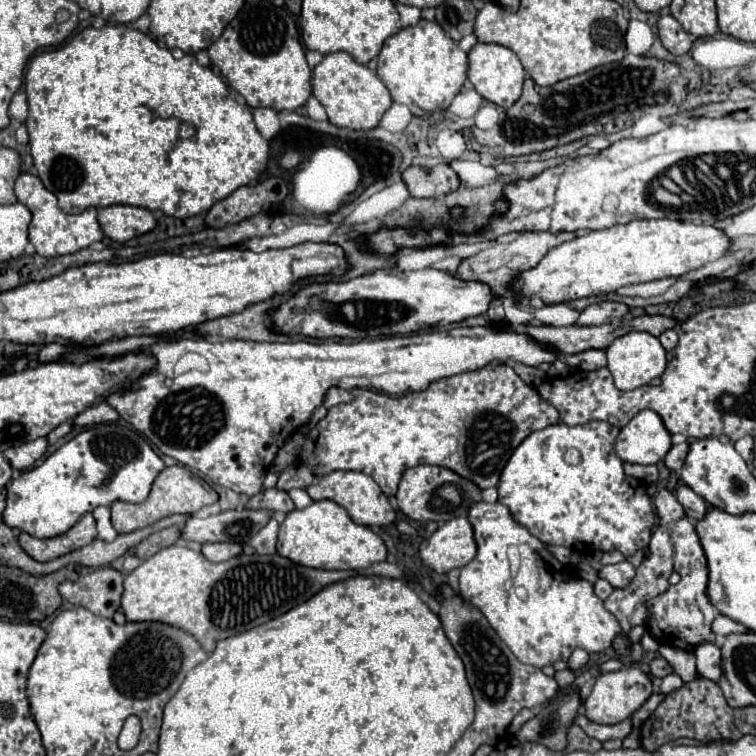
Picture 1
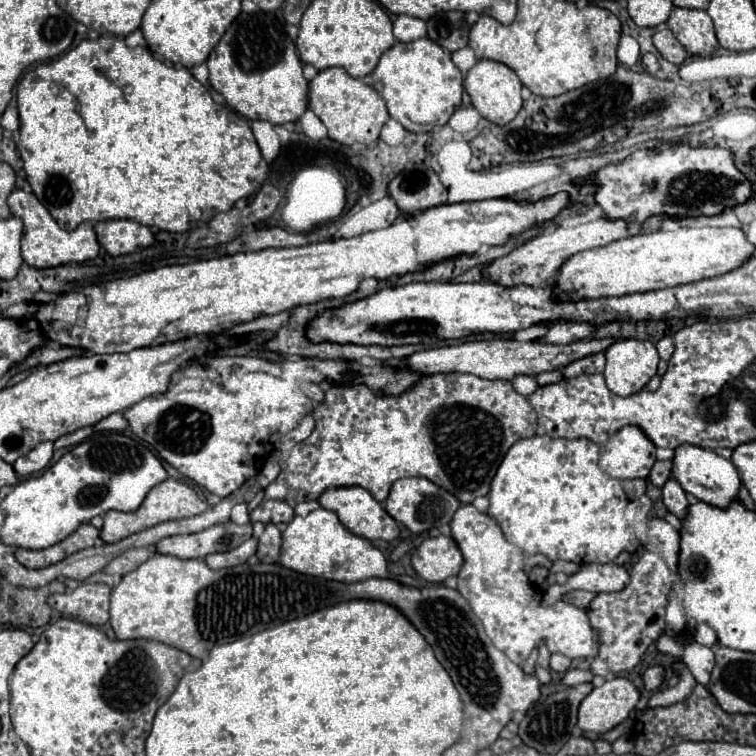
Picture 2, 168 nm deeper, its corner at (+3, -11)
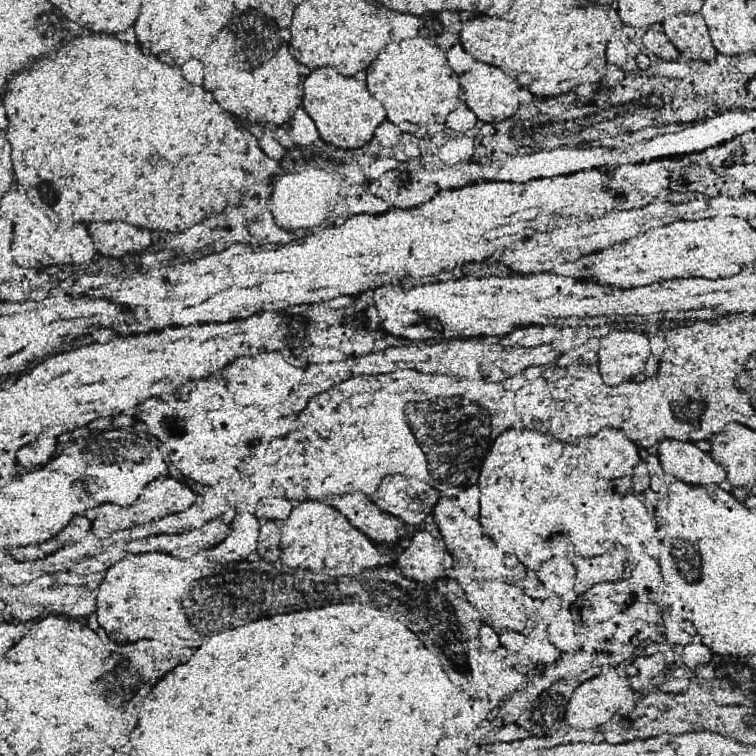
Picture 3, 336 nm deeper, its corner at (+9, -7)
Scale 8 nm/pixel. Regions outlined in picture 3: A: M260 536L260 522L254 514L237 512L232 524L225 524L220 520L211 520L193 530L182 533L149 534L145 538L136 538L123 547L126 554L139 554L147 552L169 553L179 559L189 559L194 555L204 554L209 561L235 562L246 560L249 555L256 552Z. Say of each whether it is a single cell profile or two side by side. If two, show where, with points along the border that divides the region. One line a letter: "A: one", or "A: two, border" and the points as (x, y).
A: two, border (231, 524), (225, 538), (221, 542), (207, 548), (204, 553)

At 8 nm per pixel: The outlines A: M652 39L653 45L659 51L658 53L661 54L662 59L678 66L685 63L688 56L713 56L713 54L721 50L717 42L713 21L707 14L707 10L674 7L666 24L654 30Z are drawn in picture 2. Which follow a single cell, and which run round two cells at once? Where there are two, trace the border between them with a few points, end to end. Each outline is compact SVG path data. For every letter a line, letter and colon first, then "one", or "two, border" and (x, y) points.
A: two, border (665, 24), (676, 40), (688, 55)

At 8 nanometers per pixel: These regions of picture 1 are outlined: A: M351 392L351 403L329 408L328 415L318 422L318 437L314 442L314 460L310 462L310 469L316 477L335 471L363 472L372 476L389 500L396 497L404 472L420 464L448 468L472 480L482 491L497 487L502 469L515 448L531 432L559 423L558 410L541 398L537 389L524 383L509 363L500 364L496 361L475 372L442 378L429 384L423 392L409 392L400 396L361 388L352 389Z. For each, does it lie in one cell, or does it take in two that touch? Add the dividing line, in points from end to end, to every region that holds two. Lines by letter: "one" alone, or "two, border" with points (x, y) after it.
A: one

